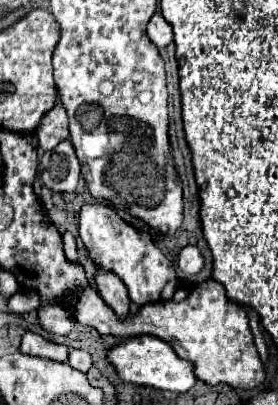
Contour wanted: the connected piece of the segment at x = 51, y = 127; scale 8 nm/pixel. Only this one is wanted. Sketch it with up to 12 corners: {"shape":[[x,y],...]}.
{"shape":[[57,104],[43,116],[37,138],[41,150],[53,150],[69,138],[67,112]]}

